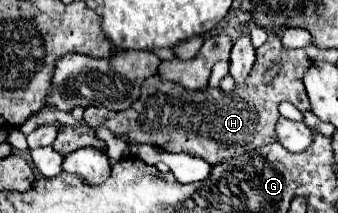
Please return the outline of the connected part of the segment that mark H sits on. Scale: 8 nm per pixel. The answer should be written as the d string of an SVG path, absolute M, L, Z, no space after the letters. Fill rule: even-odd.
M269 33L269 39L257 47L257 59L245 87L235 85L233 91L223 91L207 85L207 89L193 91L153 75L145 79L141 97L129 109L109 111L105 107L87 107L83 119L89 127L107 127L115 137L123 135L133 143L147 143L169 153L189 153L215 165L267 143L275 143L275 121L279 119L281 101L291 101L299 111L309 111L309 97L303 87L303 75L309 67L311 59L305 49L285 49L279 35ZM273 63L277 63L281 71L265 85L263 73Z

